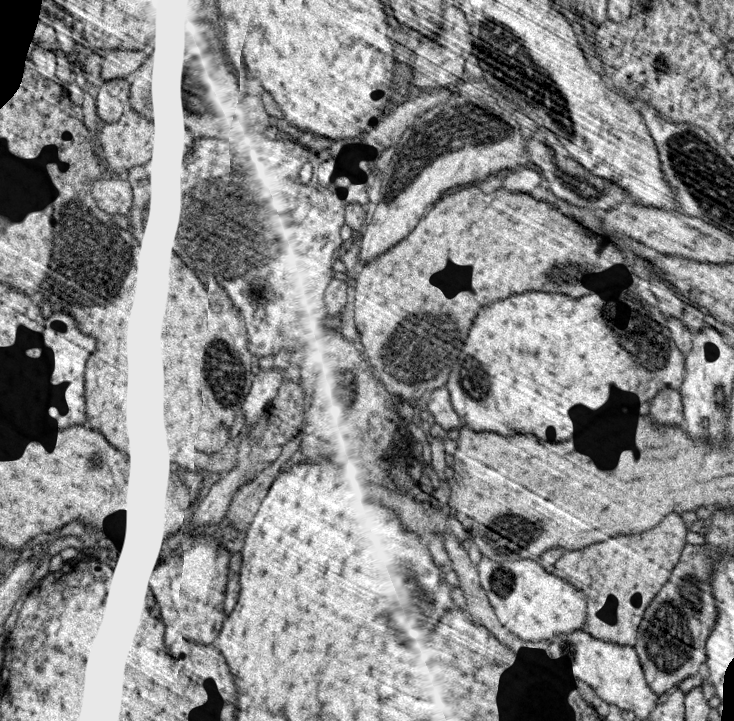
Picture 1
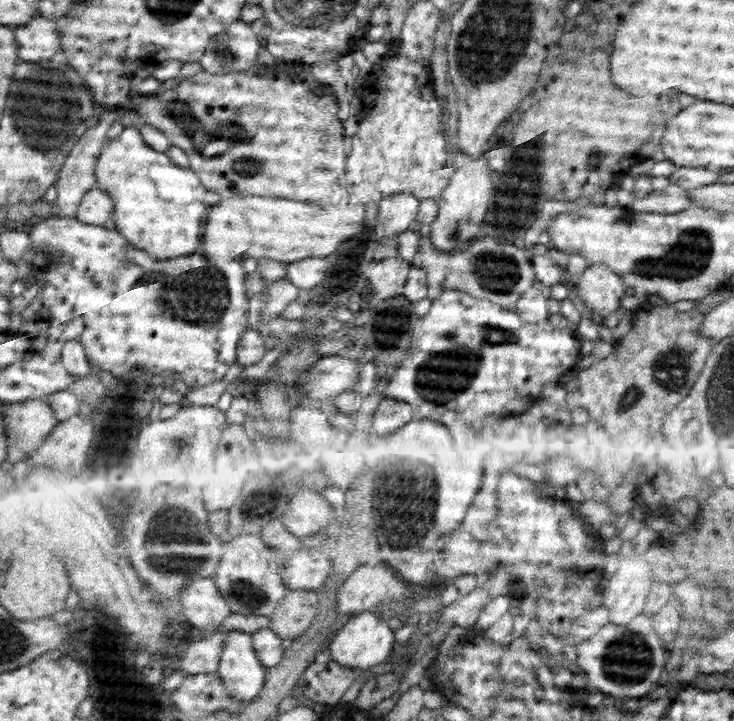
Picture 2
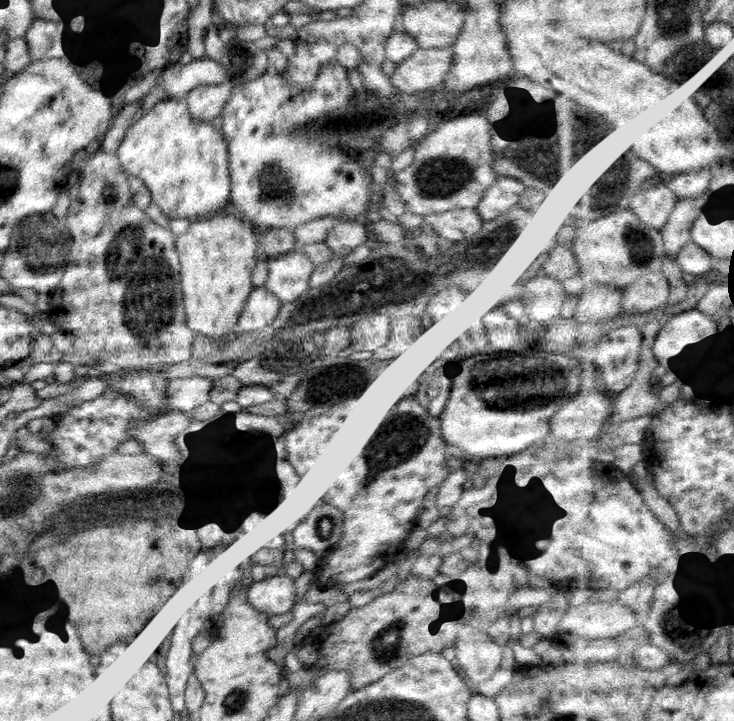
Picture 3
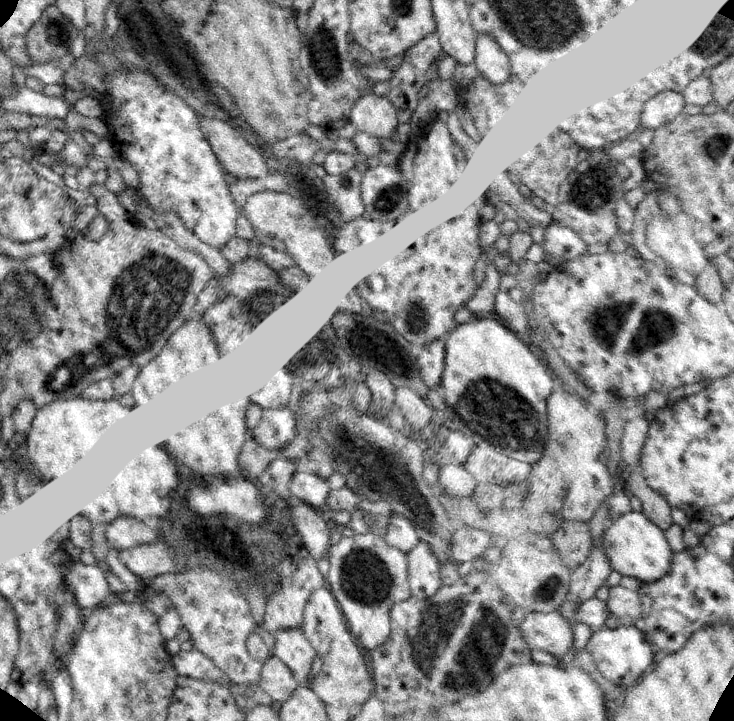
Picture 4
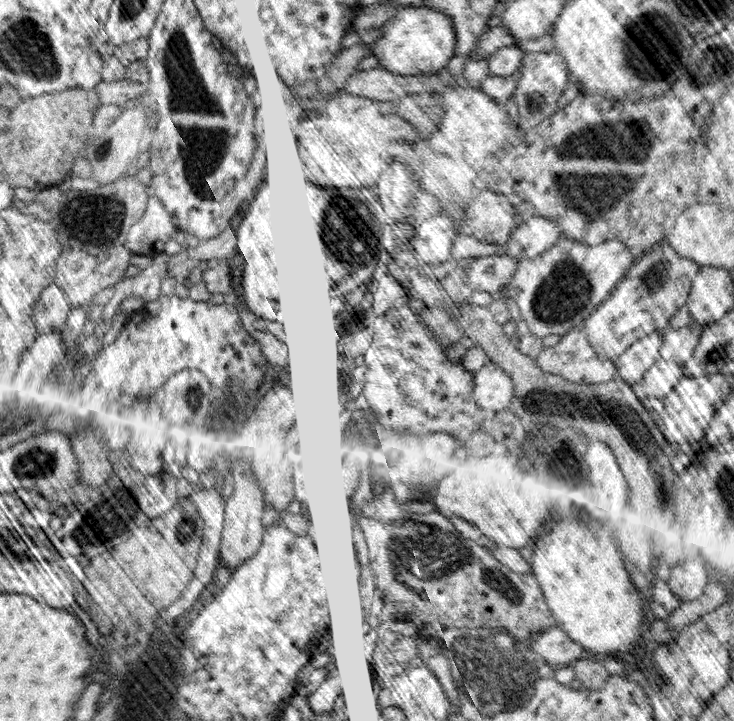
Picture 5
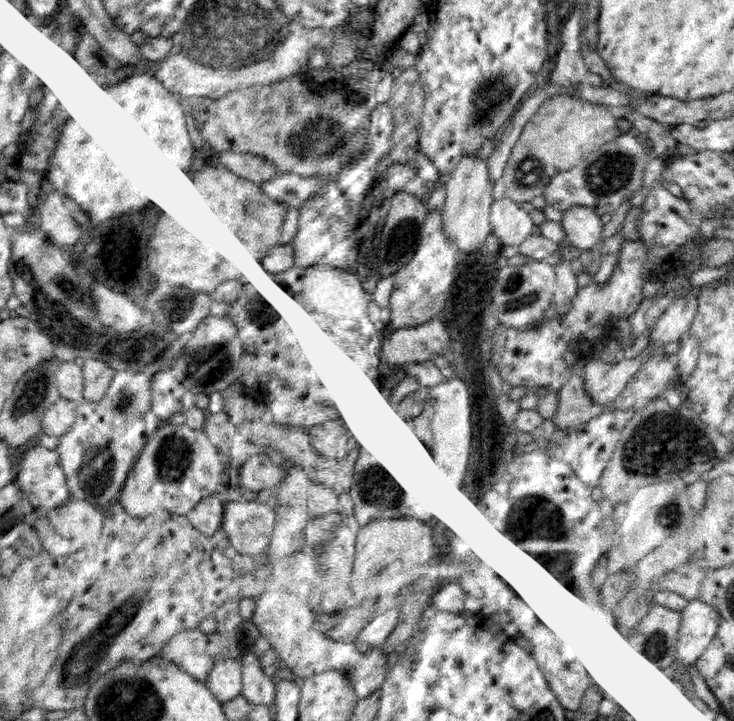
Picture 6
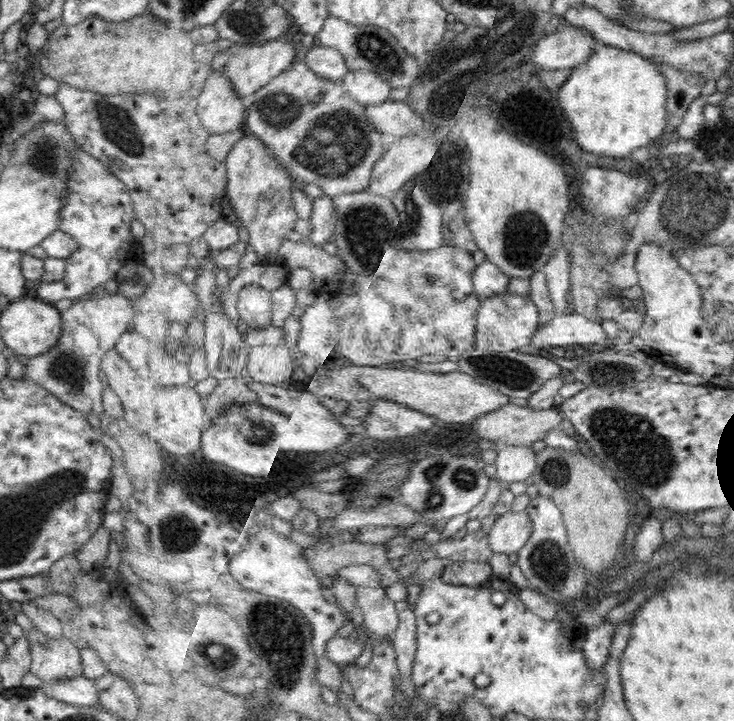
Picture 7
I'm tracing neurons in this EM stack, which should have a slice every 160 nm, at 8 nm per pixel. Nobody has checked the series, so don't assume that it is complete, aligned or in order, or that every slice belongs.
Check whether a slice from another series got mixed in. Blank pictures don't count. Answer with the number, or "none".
1

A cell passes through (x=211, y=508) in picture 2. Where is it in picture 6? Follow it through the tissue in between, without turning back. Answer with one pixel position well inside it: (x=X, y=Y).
(x=206, y=515)

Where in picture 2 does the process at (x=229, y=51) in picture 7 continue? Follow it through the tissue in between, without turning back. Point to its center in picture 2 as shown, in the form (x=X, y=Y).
(x=28, y=422)

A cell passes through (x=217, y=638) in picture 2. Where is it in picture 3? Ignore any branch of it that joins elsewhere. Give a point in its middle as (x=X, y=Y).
(x=676, y=232)

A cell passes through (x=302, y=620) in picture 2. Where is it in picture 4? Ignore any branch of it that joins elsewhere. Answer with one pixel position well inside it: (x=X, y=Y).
(x=572, y=539)

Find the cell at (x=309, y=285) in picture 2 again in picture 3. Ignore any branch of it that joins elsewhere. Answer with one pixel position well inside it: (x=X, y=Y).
(x=261, y=307)

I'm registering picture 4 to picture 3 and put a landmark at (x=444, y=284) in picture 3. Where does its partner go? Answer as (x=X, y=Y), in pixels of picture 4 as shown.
(x=418, y=480)

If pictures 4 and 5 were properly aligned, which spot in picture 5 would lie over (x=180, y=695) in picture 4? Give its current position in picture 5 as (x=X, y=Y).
(x=725, y=426)

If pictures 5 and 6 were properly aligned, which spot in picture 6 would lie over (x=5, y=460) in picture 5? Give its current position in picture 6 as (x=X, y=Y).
(x=733, y=211)

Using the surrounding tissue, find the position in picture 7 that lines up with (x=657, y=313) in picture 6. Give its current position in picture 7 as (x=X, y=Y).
(x=403, y=611)

